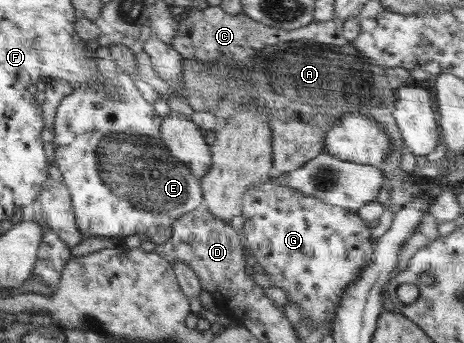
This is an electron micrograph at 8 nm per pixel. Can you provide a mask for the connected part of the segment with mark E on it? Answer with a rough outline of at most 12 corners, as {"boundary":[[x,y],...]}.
{"boundary":[[135,82],[74,86],[53,125],[83,238],[145,237],[202,207]]}

